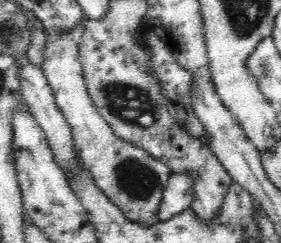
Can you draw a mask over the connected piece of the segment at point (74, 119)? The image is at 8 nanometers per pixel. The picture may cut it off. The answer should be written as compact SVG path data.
M84 16L80 25L76 25L76 29L72 31L46 35L43 73L54 93L58 108L72 129L75 150L81 158L83 167L92 174L94 184L122 210L126 219L150 227L160 222L158 207L172 170L164 162L152 157L145 149L121 140L97 111L87 93L79 57L79 45L86 20L88 19Z

